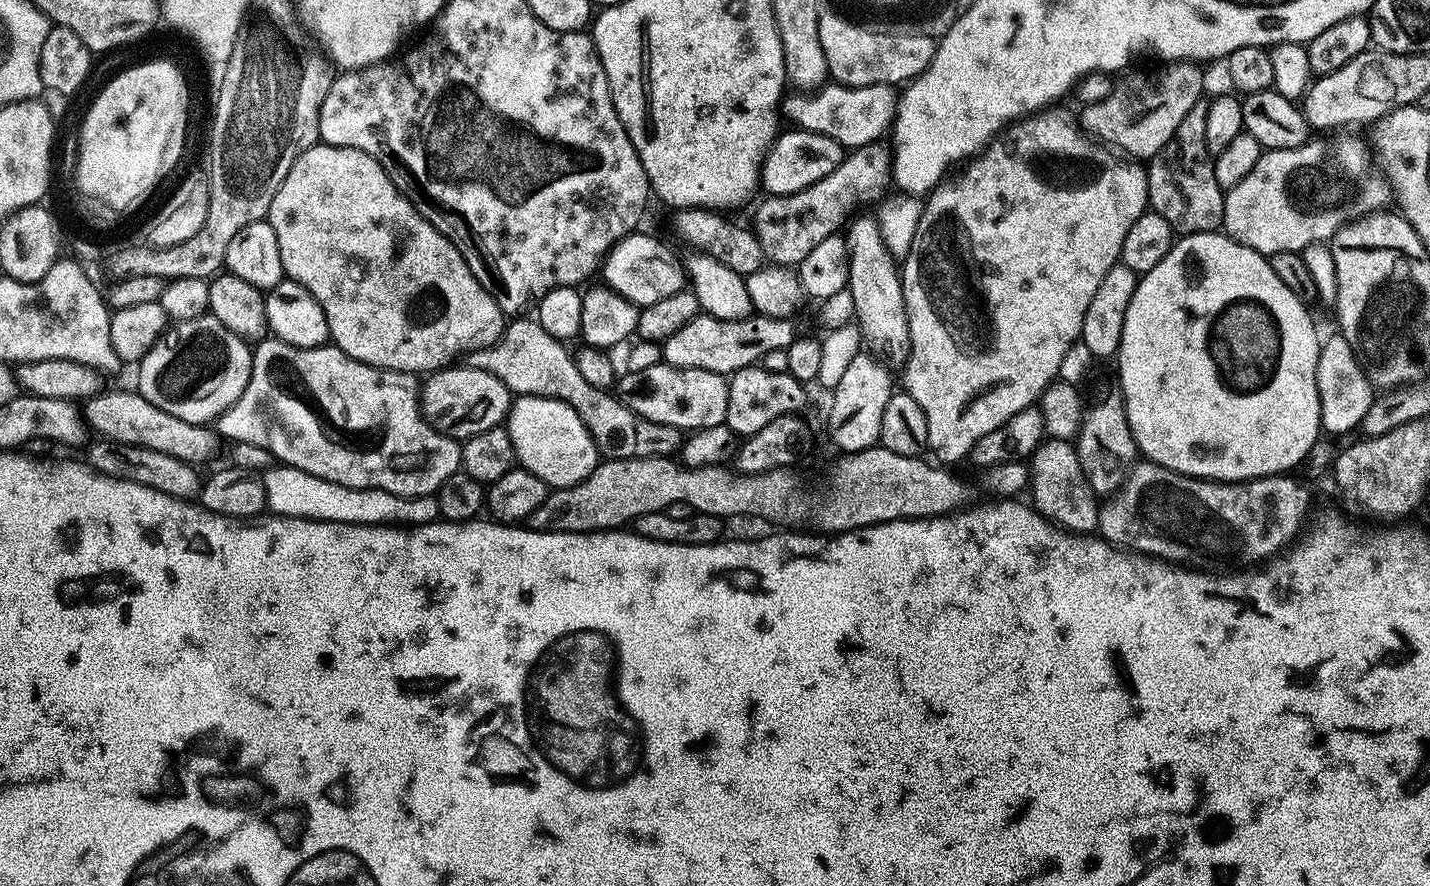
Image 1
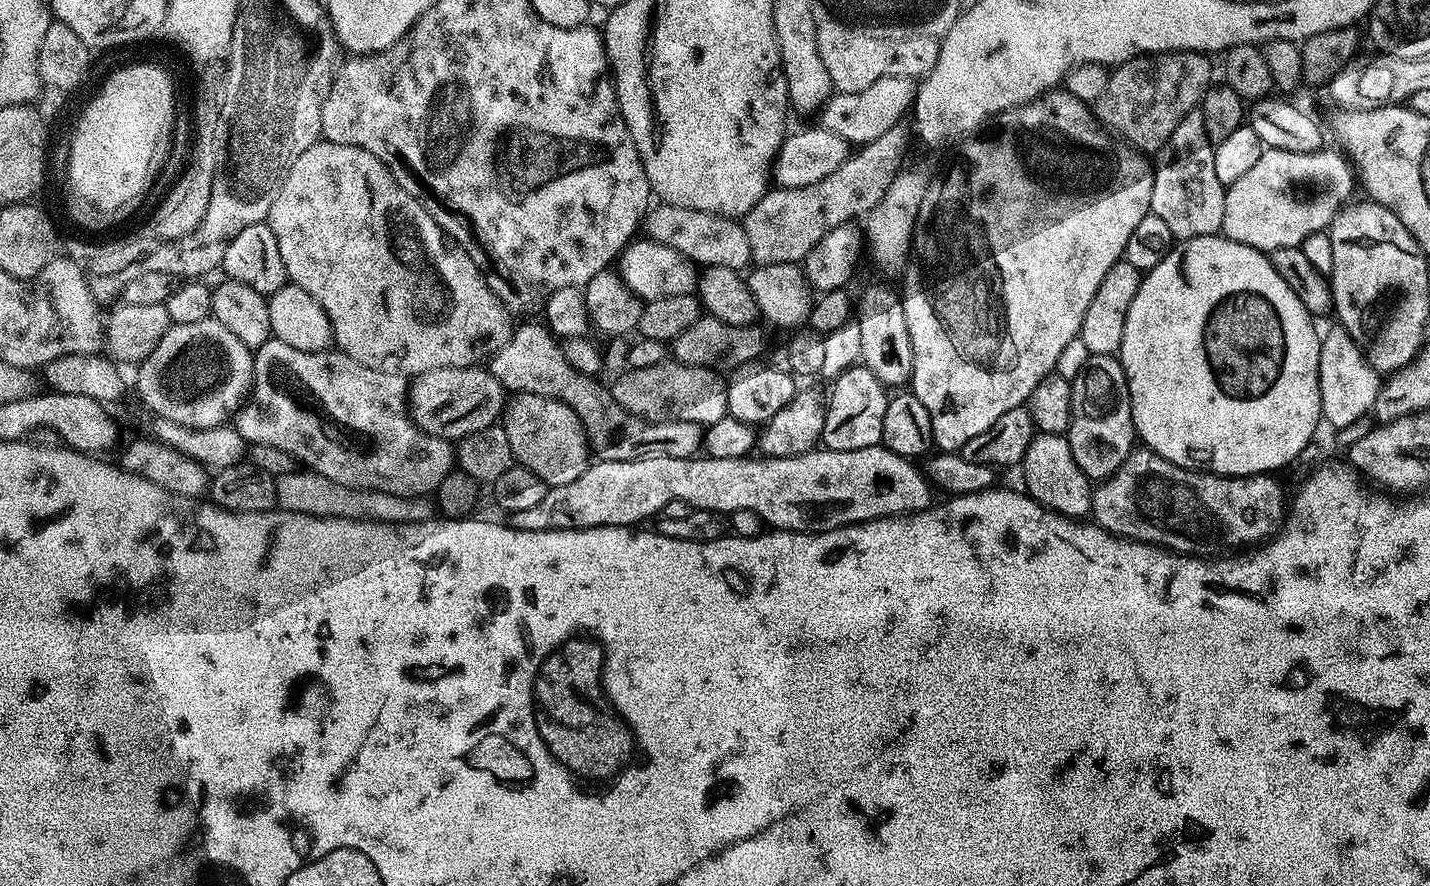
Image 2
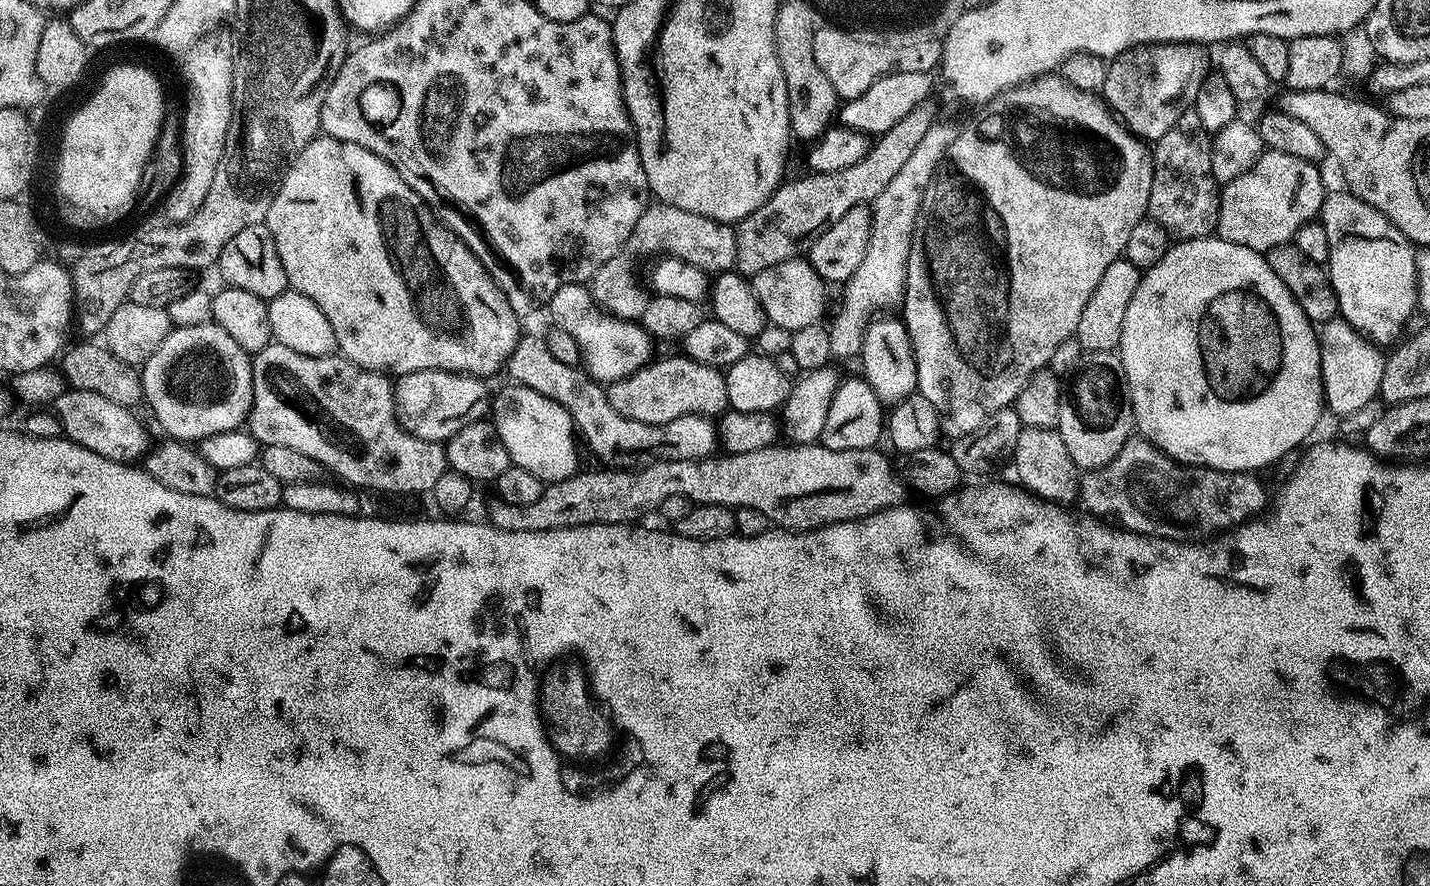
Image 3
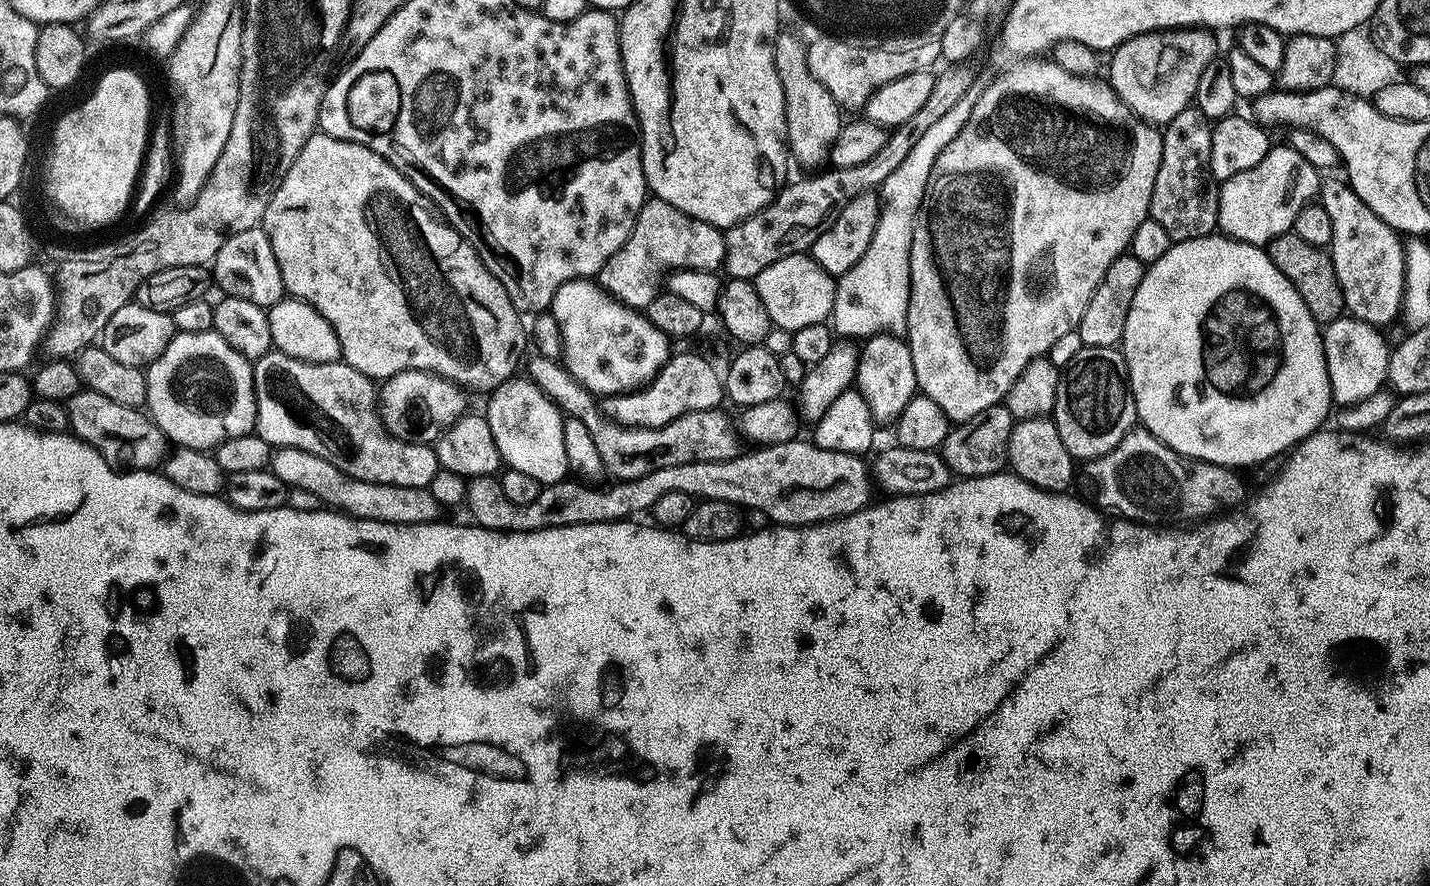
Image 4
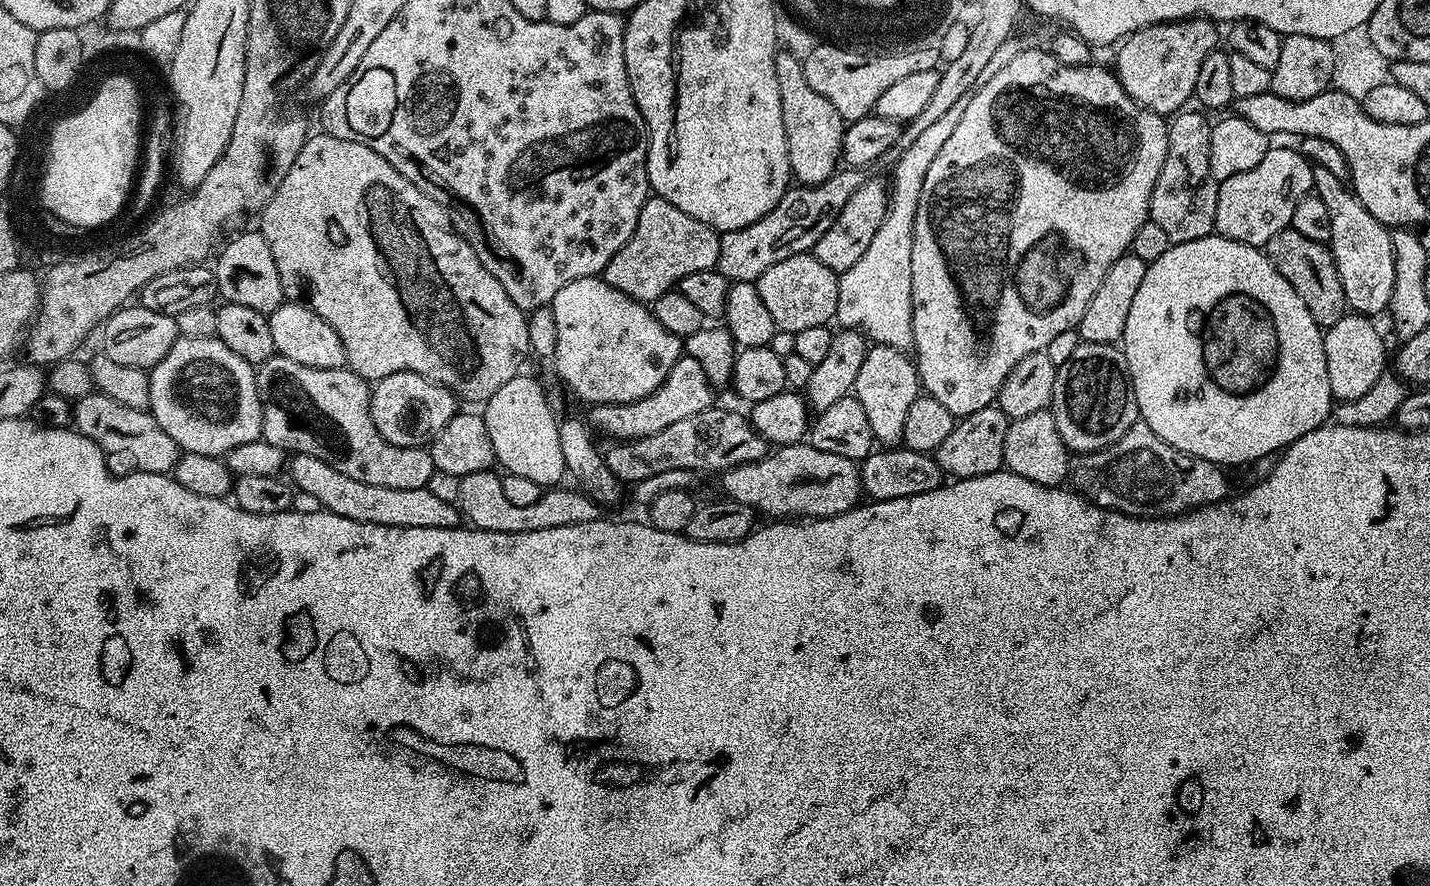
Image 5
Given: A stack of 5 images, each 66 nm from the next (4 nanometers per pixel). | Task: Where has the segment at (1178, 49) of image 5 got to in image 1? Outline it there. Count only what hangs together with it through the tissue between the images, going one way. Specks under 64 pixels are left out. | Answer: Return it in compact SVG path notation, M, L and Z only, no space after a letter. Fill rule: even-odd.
M1172 62L1161 72L1132 76L1115 85L1112 96L1097 104L1085 104L1078 121L1079 127L1097 141L1105 140L1113 149L1121 148L1125 157L1147 162L1174 138L1178 122L1186 118L1190 106L1204 95L1204 76L1192 62ZM1088 132L1089 133L1088 133ZM1097 136L1097 137L1096 137ZM1100 139L1100 140L1099 140ZM1116 147L1116 148L1115 148Z

